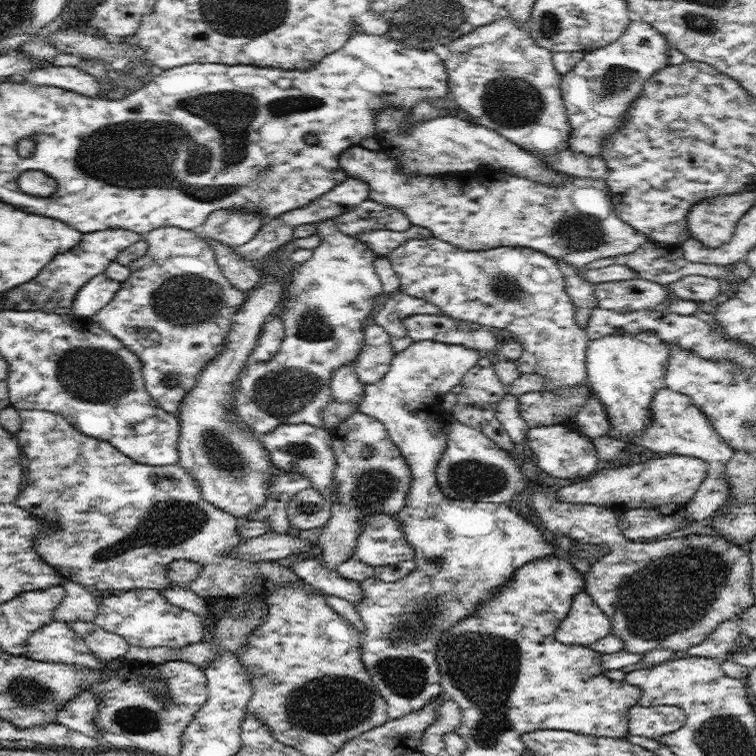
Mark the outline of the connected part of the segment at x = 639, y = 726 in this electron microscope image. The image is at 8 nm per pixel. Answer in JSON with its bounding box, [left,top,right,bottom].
[628,704,686,739]

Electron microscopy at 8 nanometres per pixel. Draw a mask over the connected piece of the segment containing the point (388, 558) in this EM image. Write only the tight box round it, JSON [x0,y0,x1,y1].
[353,511,415,566]

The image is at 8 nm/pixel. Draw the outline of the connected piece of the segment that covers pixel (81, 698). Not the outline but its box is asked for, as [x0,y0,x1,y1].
[55,691,101,741]

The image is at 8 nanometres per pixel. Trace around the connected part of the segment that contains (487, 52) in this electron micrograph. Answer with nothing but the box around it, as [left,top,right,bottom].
[443,17,571,156]

